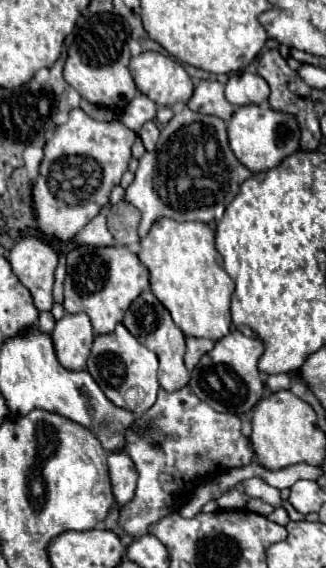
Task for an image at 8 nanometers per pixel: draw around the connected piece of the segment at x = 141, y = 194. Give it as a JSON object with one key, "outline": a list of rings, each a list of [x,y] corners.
{"outline":[[[183,108],[161,130],[157,150],[145,152],[139,158],[139,168],[135,172],[135,180],[127,188],[125,200],[141,212],[139,236],[145,238],[149,228],[159,218],[179,222],[219,220],[225,206],[237,194],[241,182],[245,182],[249,176],[251,172],[241,166],[241,162],[237,162],[229,150],[225,122],[215,116],[205,116]]]}

